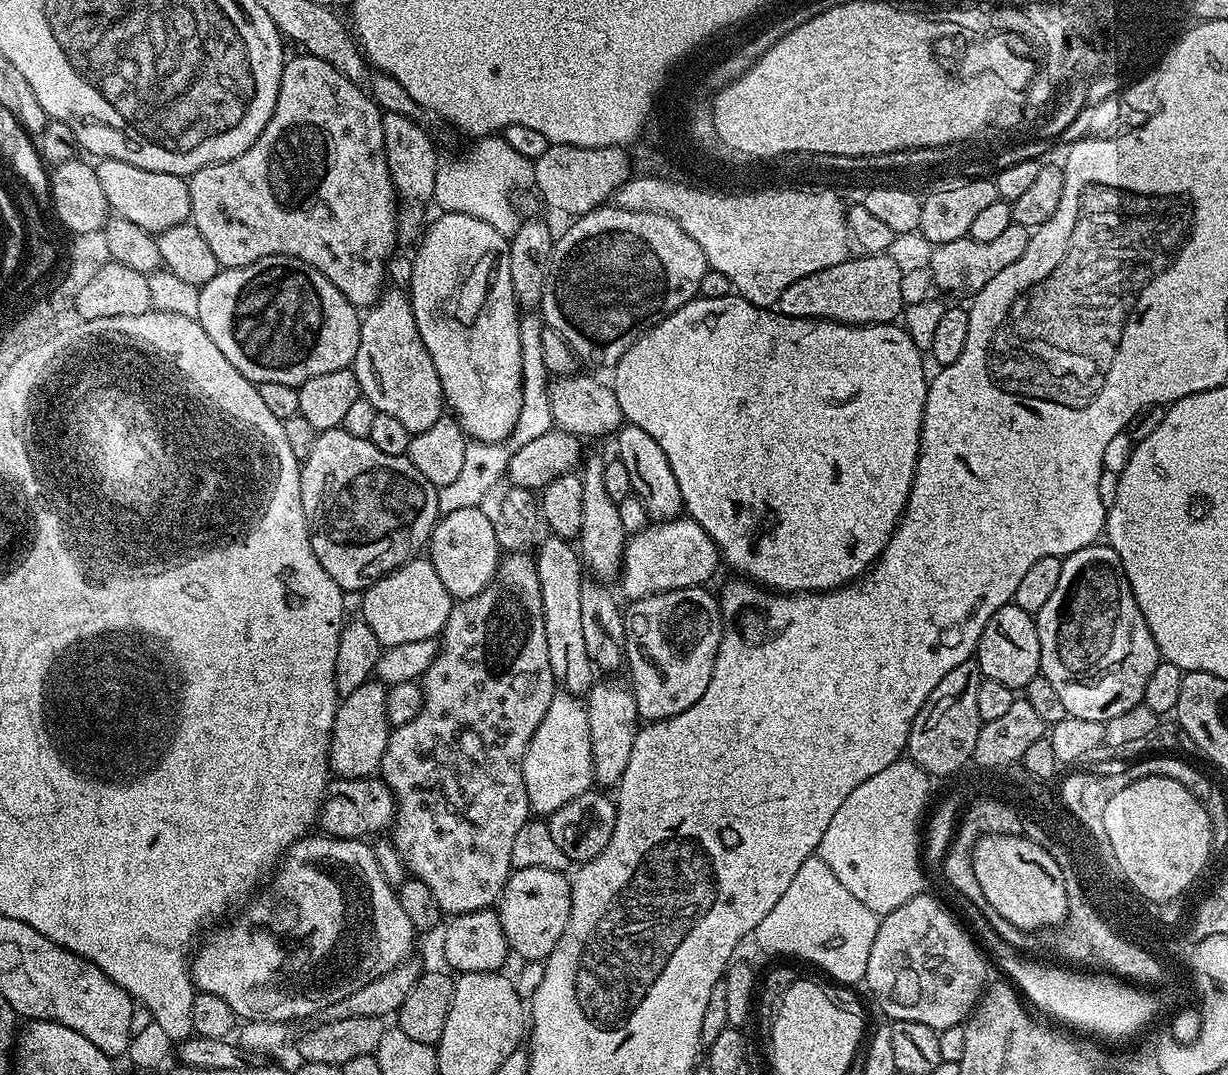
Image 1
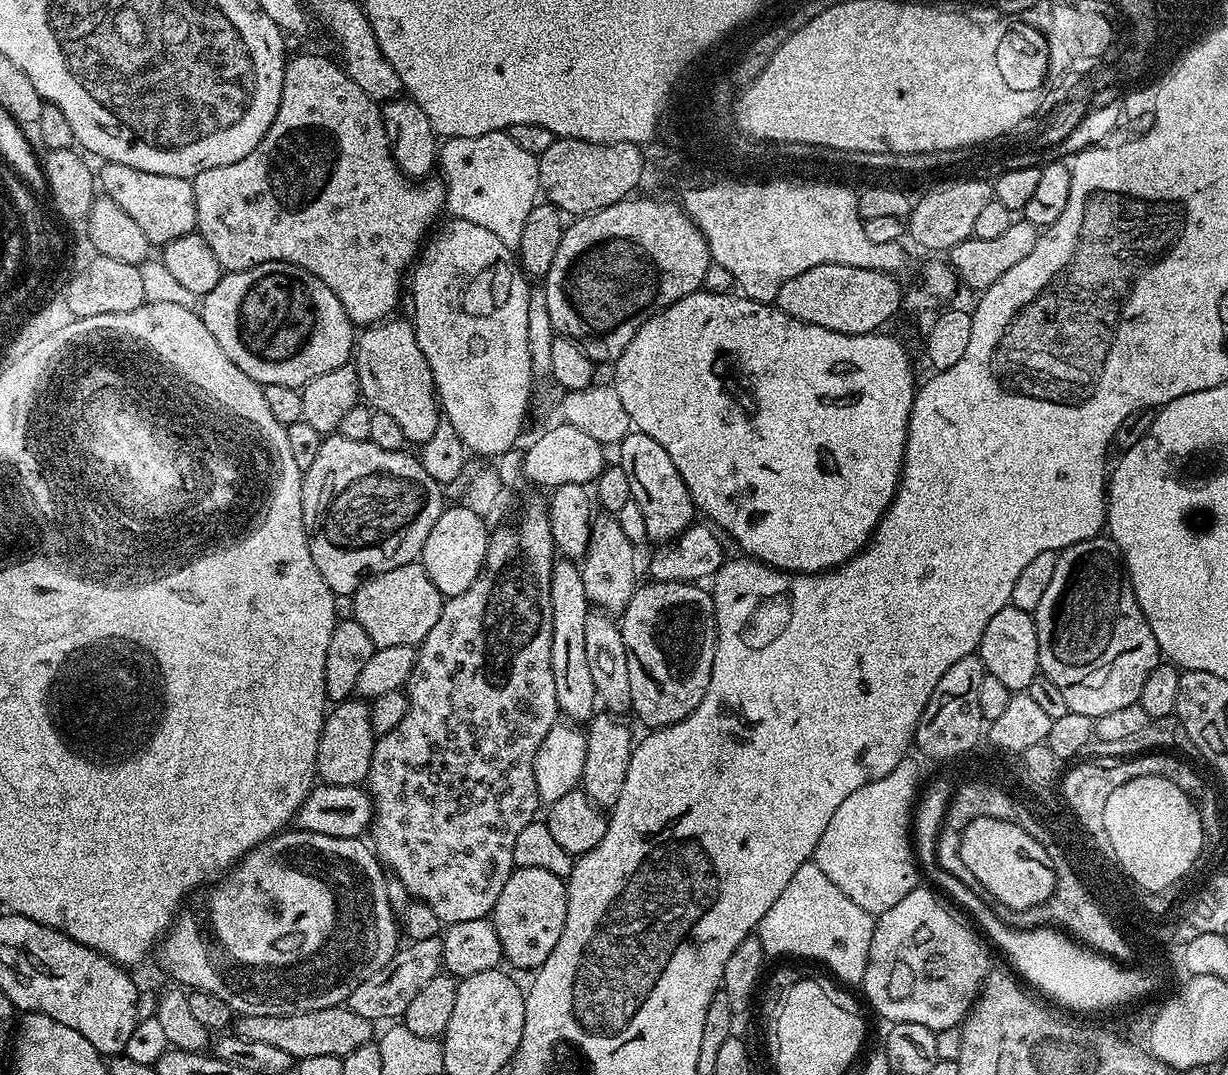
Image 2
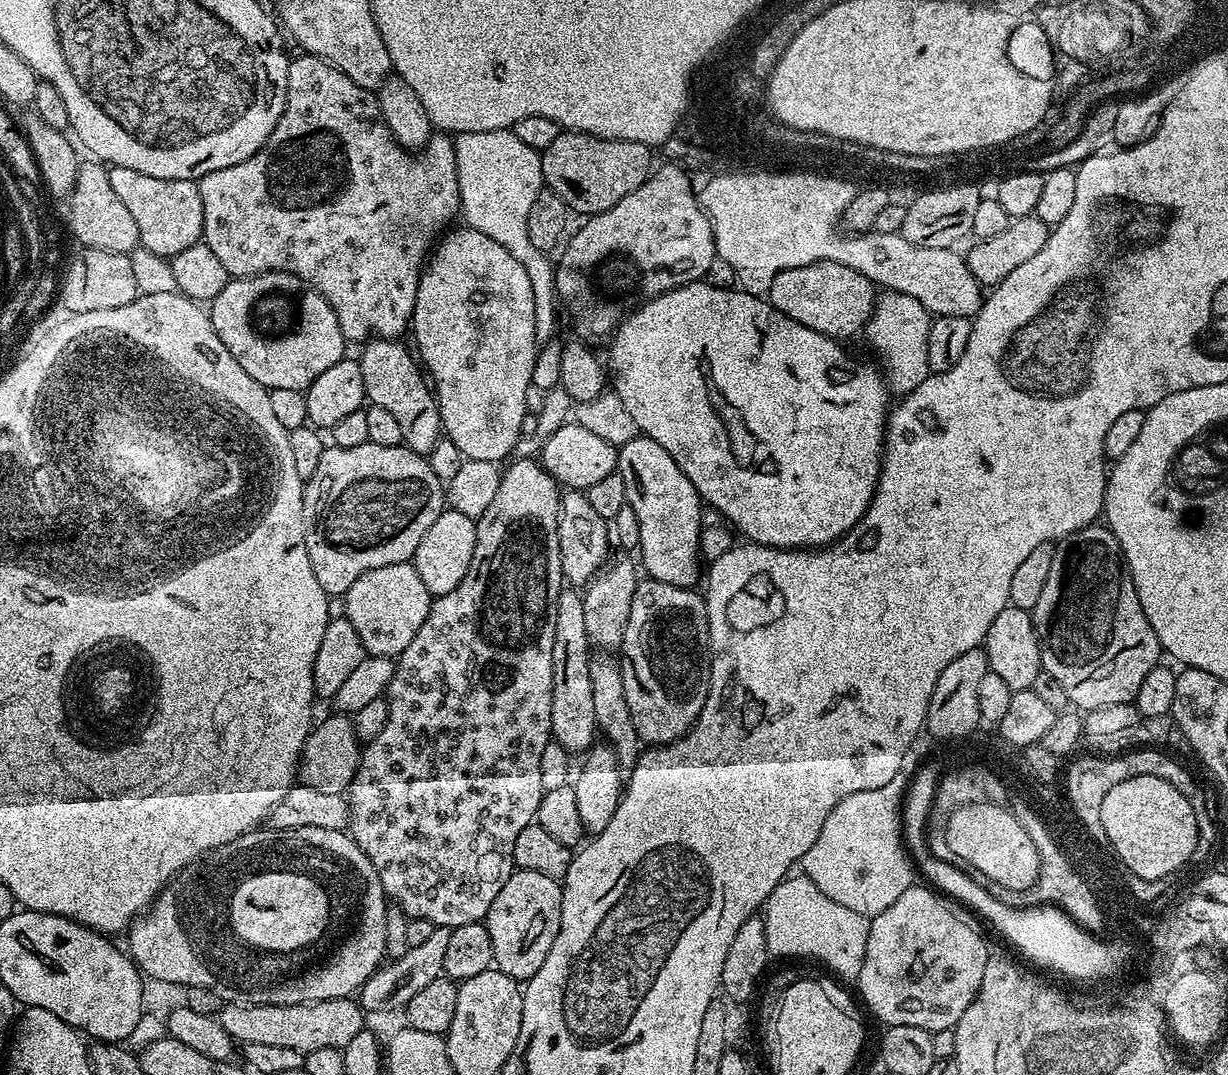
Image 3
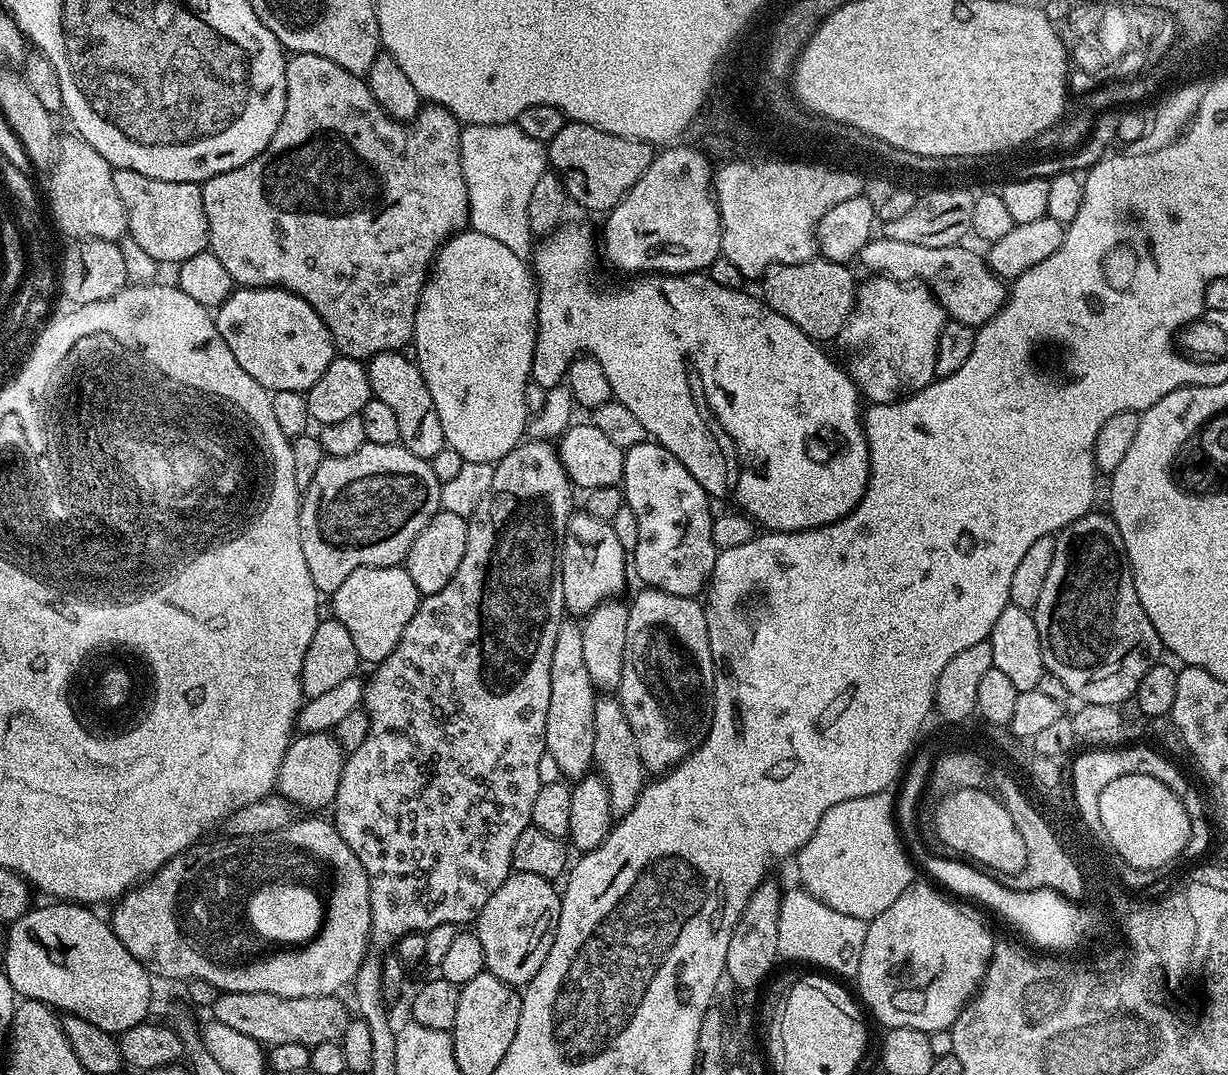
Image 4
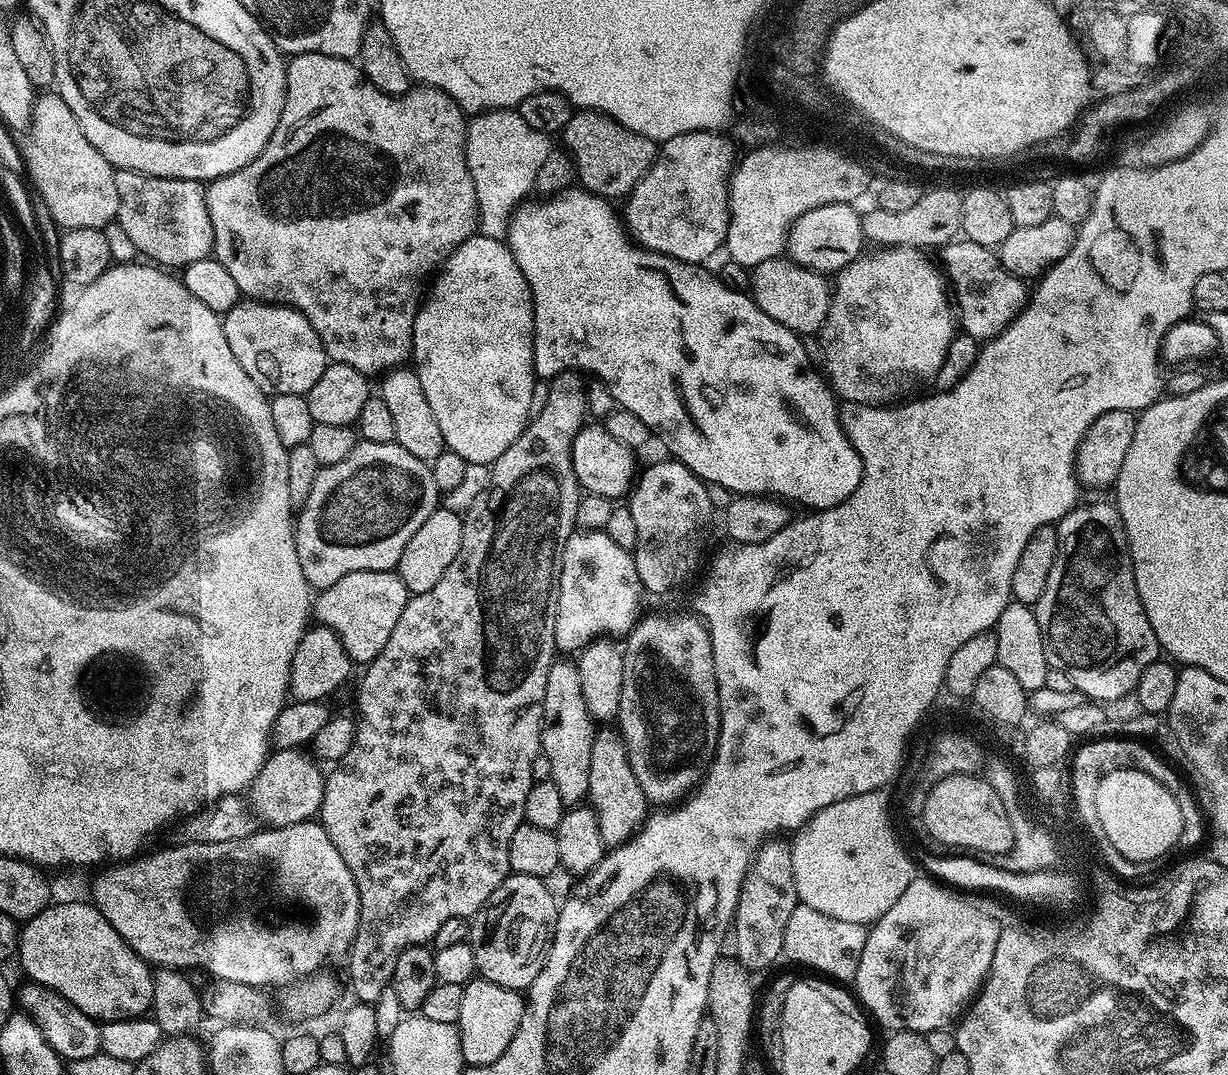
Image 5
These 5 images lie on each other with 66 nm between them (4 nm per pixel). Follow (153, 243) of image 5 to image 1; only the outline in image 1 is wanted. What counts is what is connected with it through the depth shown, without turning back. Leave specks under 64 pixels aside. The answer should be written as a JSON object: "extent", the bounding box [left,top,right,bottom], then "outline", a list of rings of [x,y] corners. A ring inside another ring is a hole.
{"extent":[94,158,192,234],"outline":[[[118,158],[97,159],[94,167],[108,207],[119,219],[134,222],[134,226],[142,226],[142,230],[153,234],[170,230],[170,226],[189,223],[192,211],[185,177],[162,174],[158,170],[142,170],[142,166],[130,166],[130,162]]]}

